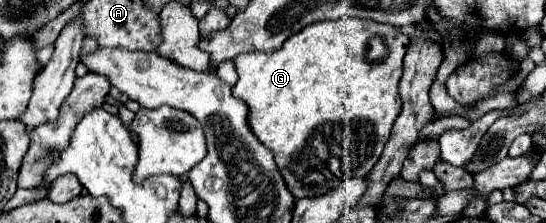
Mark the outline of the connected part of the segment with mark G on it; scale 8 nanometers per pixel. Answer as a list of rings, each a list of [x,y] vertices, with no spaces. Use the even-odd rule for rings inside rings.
[[[333,19],[303,27],[275,53],[237,55],[239,81],[233,95],[249,105],[249,125],[275,155],[275,163],[295,199],[317,197],[353,175],[367,175],[379,161],[391,127],[401,113],[399,79],[409,37],[401,29],[377,21]]]

